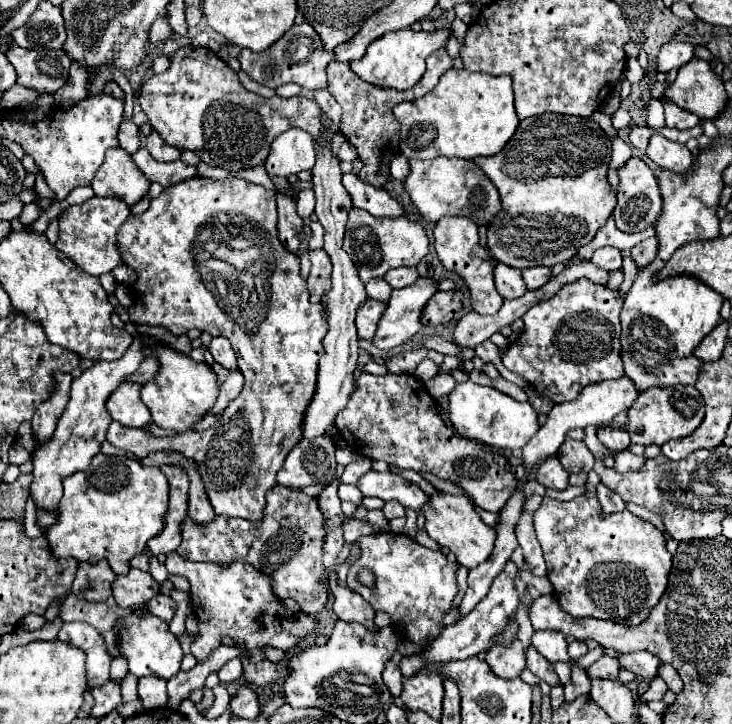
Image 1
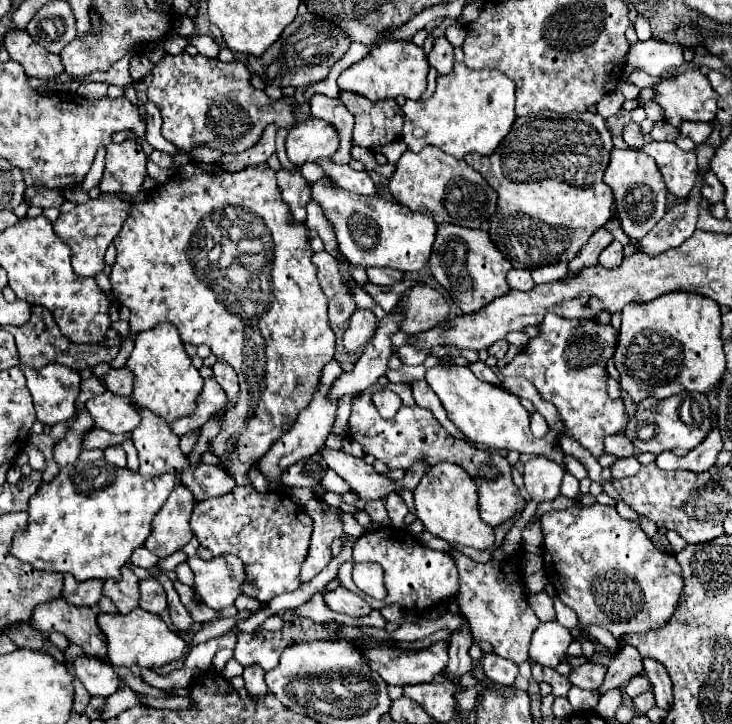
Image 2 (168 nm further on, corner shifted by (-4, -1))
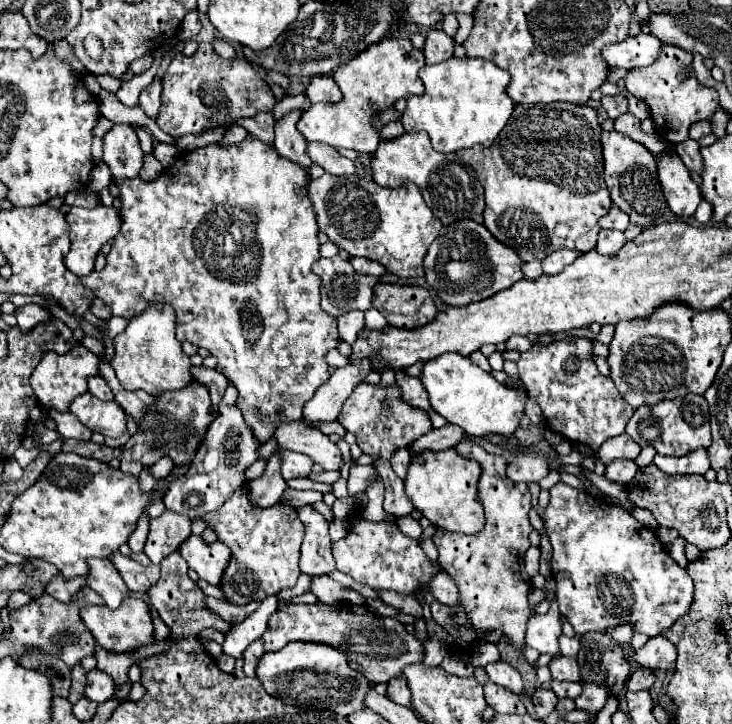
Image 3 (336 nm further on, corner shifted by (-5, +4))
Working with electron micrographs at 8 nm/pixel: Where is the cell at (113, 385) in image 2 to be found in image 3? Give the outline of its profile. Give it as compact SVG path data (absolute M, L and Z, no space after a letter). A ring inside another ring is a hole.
M99 374L89 378L89 392L93 396L97 396L99 400L113 400L113 392L111 392L107 380L103 380L103 376L99 376Z

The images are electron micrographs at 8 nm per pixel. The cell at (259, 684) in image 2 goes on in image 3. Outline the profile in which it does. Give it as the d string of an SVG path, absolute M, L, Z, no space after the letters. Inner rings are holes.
M255 640L255 642L251 642L251 644L245 648L245 652L243 652L243 660L245 660L243 670L245 670L245 674L247 674L249 678L255 678L255 670L257 670L257 664L259 664L259 660L261 660L263 654L265 654L265 650L263 650L261 640Z

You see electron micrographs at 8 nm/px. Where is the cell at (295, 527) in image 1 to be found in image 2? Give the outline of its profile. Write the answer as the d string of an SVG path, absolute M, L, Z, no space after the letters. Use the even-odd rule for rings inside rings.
M234 487L230 493L198 501L192 511L190 519L192 533L198 537L200 545L208 547L212 553L236 553L244 563L244 583L242 593L260 601L268 603L276 595L294 591L300 587L300 565L304 563L304 557L308 553L308 541L312 533L312 519L304 513L302 505L292 503L292 499L286 493L258 493L252 487Z

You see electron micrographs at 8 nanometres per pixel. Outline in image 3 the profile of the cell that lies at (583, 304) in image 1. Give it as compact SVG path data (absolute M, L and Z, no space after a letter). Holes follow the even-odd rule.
M567 336L563 340L553 340L547 346L531 348L529 352L521 354L517 368L521 380L525 382L527 394L541 406L545 424L569 438L573 444L599 450L607 438L625 432L625 426L633 416L633 408L625 404L613 380L597 372L593 340Z

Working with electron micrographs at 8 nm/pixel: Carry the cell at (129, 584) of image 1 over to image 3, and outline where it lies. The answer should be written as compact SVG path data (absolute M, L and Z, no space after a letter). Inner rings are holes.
M93 558L89 560L89 576L87 576L87 586L93 588L109 608L119 608L125 598L131 596L129 588L125 588L125 582L121 580L121 574L117 568L113 568L111 560L101 560Z

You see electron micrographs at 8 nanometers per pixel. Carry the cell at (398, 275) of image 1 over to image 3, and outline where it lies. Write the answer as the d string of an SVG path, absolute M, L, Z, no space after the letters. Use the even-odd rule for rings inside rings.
M351 258L351 264L359 274L371 274L377 278L385 274L385 266L377 264L375 260L369 260L369 258Z

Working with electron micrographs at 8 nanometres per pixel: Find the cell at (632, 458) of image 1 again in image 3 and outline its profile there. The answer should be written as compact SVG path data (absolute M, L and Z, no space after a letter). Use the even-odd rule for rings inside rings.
M613 460L607 470L605 470L605 478L617 484L629 484L633 480L637 472L637 464L631 460Z

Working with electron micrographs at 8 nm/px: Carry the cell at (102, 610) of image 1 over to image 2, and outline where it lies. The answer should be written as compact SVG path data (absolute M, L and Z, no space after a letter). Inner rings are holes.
M60 597L56 601L36 605L36 609L32 613L32 619L30 619L30 627L40 631L40 633L52 633L52 629L54 629L54 631L62 633L70 643L78 645L88 657L104 659L106 657L106 645L104 645L104 633L100 633L100 629L96 625L96 615L98 613L118 613L118 611L108 597L102 597L98 601L98 605L94 605L94 607L74 607L74 605L68 605Z

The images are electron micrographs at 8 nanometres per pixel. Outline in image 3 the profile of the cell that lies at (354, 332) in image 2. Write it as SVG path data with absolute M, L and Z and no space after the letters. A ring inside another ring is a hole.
M353 310L349 314L343 314L337 318L337 328L339 328L339 338L347 344L353 344L357 340L359 332L365 328L365 316L361 310Z

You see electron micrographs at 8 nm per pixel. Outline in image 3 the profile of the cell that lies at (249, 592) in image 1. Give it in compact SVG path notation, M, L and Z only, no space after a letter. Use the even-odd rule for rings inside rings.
M189 536L185 544L181 544L179 554L187 560L189 568L193 568L201 580L207 580L213 586L221 586L221 576L229 564L231 550L223 542L205 544L201 536Z

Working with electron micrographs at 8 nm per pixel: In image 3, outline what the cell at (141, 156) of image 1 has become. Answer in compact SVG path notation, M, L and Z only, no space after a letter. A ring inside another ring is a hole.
M159 142L159 144L155 146L153 154L155 154L155 158L157 158L165 168L169 168L169 166L177 160L179 150L177 150L173 144L163 144L163 142Z

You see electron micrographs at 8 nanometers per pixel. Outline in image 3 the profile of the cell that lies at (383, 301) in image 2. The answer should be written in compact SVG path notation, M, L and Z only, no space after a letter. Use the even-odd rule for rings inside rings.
M339 254L333 258L319 258L313 264L313 272L321 278L321 308L327 314L337 318L351 310L369 310L373 306L373 286L379 284L379 278L357 274L347 258Z

